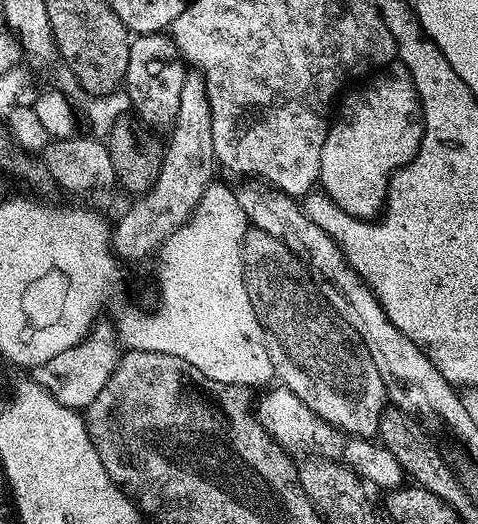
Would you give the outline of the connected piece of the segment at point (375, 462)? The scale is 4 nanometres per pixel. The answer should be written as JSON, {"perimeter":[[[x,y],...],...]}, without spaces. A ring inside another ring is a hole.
{"perimeter":[[[279,390],[271,398],[270,405],[266,408],[266,416],[268,431],[273,436],[275,444],[287,453],[290,453],[293,448],[318,448],[318,452],[330,452],[330,462],[338,462],[342,456],[343,462],[351,468],[349,471],[357,474],[363,481],[371,480],[372,483],[386,488],[385,490],[397,490],[403,487],[404,471],[391,452],[383,450],[377,443],[367,442],[362,438],[350,438],[338,444],[338,436],[334,436],[338,428],[329,423],[322,428],[326,421],[311,411],[303,400],[296,398],[294,392]]]}

